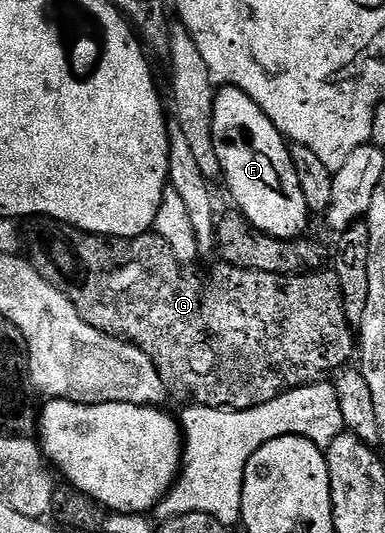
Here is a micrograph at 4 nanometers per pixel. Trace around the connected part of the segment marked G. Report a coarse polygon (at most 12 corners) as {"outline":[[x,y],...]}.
{"outline":[[34,220],[31,260],[189,405],[259,407],[355,357],[333,271]]}

